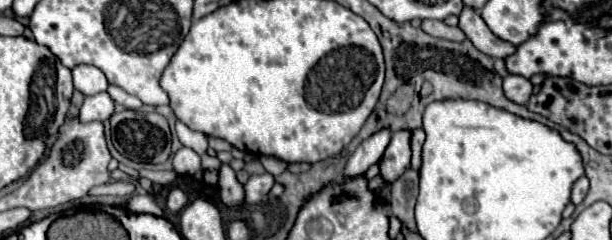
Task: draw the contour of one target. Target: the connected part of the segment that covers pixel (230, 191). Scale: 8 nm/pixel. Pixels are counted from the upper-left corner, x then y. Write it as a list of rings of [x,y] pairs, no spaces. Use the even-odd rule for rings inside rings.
[[[229,165],[221,167],[221,173],[219,173],[219,193],[221,193],[221,201],[227,207],[243,207],[245,205],[245,189],[235,179],[235,171]]]

